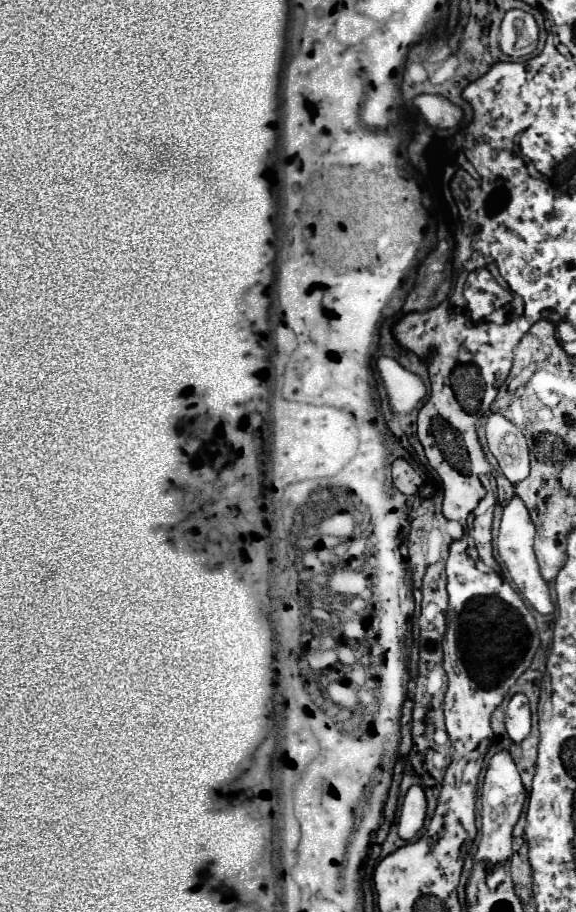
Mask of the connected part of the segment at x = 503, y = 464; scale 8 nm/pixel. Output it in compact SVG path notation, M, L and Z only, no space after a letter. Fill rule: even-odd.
M491 415L487 423L489 451L495 455L503 475L511 485L525 479L530 473L530 458L527 439L509 423L503 415Z

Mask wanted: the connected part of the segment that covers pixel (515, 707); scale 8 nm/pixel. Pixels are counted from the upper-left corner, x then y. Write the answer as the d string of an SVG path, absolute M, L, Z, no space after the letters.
M523 693L515 694L509 701L505 727L509 739L515 743L521 743L529 735L532 727L531 711Z

